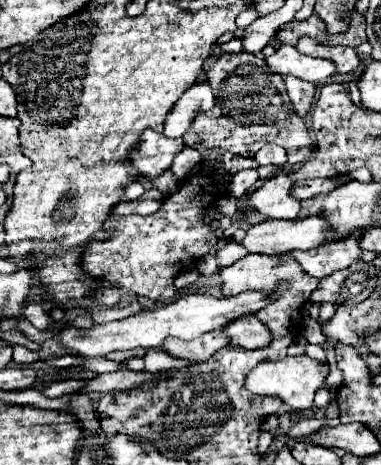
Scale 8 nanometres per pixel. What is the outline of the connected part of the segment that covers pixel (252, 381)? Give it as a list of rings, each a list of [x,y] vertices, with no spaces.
[[[294,356],[294,358],[276,360],[276,362],[260,362],[246,376],[244,388],[250,390],[252,394],[258,394],[258,396],[280,398],[282,402],[286,402],[294,410],[308,410],[308,408],[312,408],[314,392],[324,384],[326,376],[328,376],[326,364],[320,364],[308,356]]]

